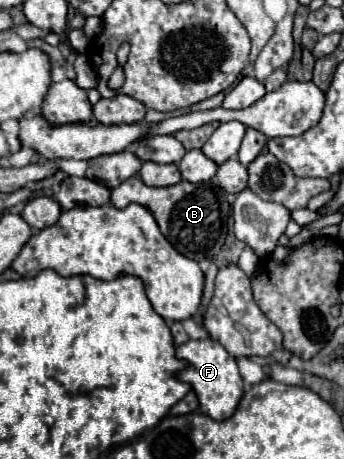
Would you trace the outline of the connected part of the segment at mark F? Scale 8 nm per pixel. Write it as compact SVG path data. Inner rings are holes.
M210 338L188 340L186 344L176 348L176 358L188 362L188 366L178 372L178 380L188 382L194 388L202 414L210 416L212 420L230 418L234 414L234 408L238 406L238 400L242 398L244 382L238 372L236 360L224 350L224 346L220 346L218 342L214 342Z

